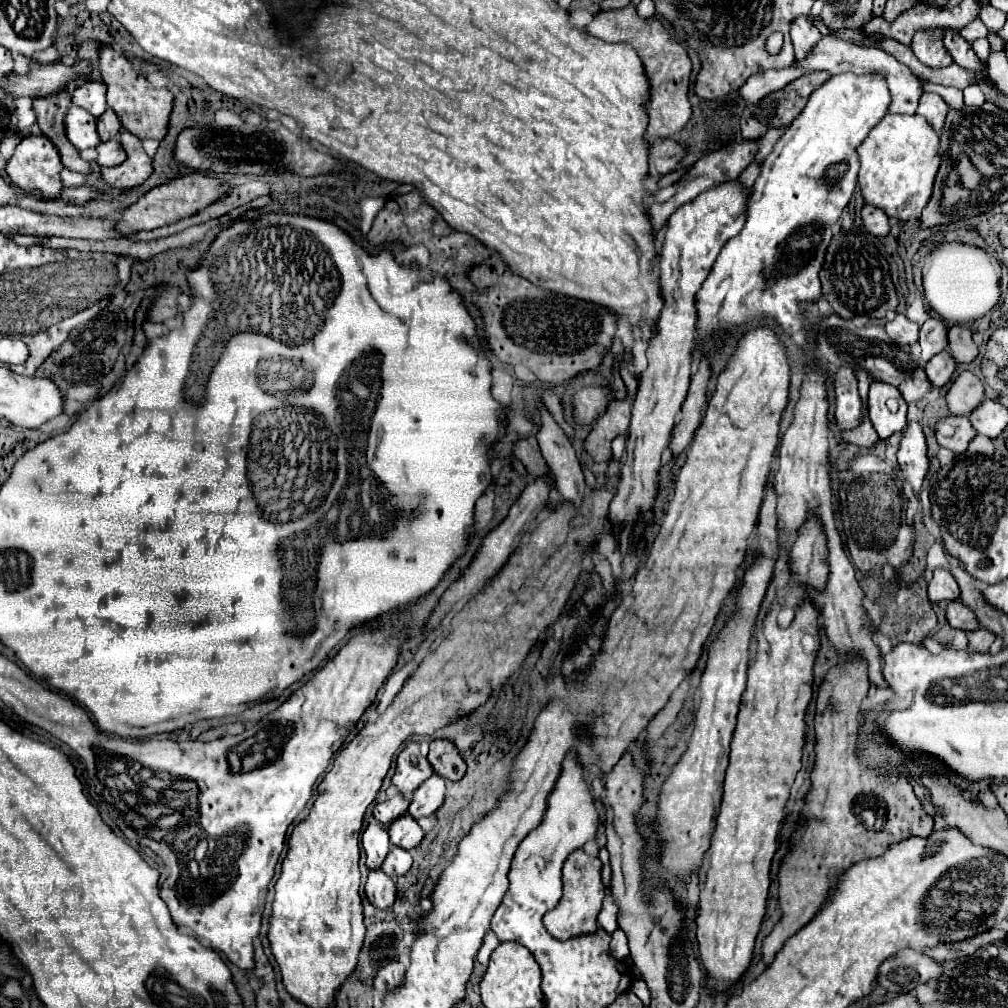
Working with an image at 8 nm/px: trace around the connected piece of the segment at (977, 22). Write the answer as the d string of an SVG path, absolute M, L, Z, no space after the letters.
M979 15L969 23L969 25L965 25L963 29L961 29L961 37L965 37L969 43L973 43L977 37L987 37L987 27L981 23L981 19L979 19Z

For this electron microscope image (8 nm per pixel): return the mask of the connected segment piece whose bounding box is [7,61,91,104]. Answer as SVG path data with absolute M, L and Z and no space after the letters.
M31 61L31 73L29 75L17 75L13 73L7 77L7 91L13 95L14 104L19 97L47 97L51 93L57 93L67 87L69 79L83 77L89 73L87 61L75 61L71 67L63 63L35 63Z

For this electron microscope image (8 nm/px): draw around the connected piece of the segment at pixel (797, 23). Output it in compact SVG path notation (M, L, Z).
M812 11L807 15L799 15L791 23L791 41L793 41L793 49L795 49L797 59L803 59L805 53L821 39L819 29L813 25L816 12Z

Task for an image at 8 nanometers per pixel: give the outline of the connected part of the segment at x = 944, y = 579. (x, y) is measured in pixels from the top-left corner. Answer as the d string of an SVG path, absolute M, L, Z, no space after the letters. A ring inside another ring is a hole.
M935 569L933 579L929 581L929 599L931 603L939 601L955 601L959 599L961 591L955 577L947 569Z

